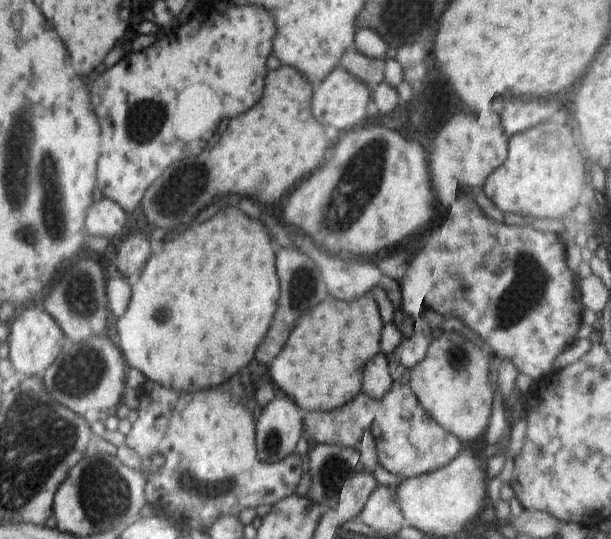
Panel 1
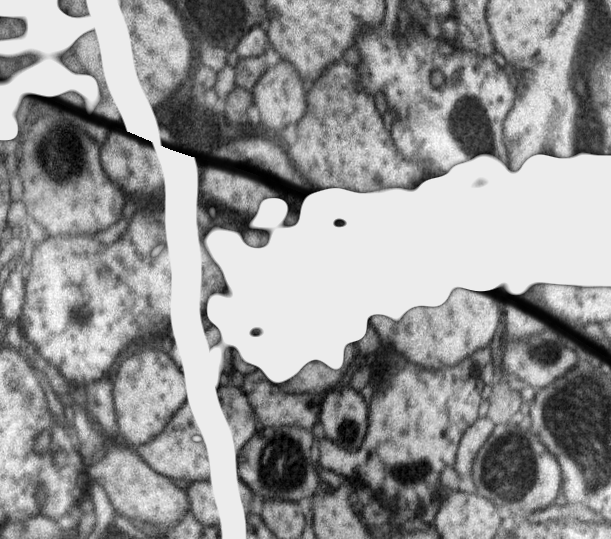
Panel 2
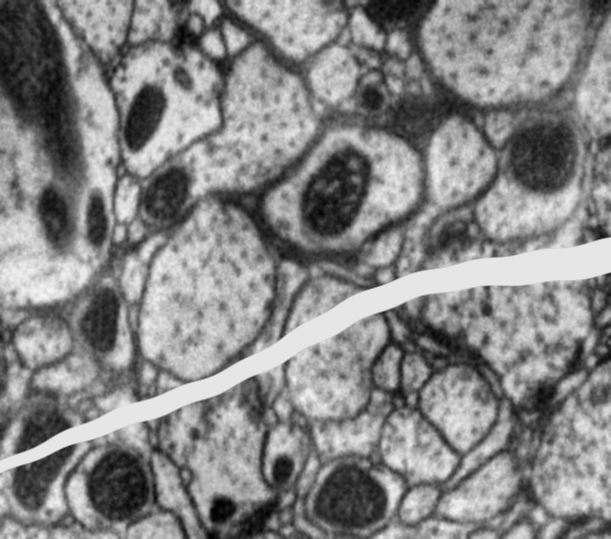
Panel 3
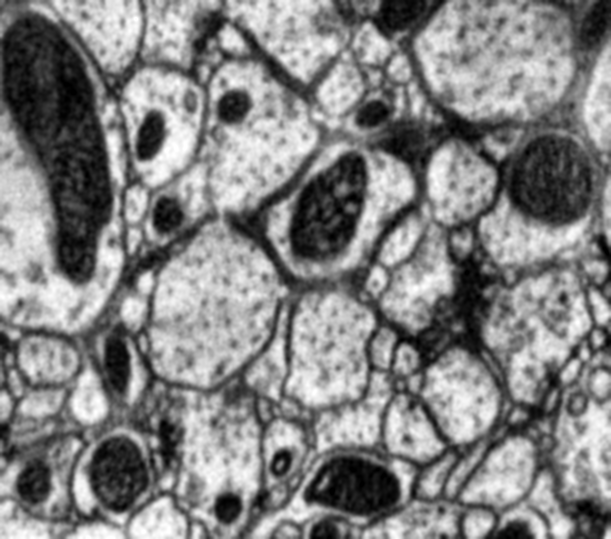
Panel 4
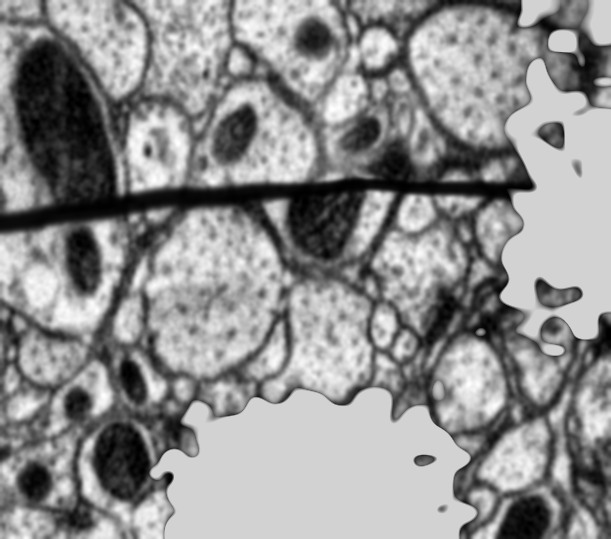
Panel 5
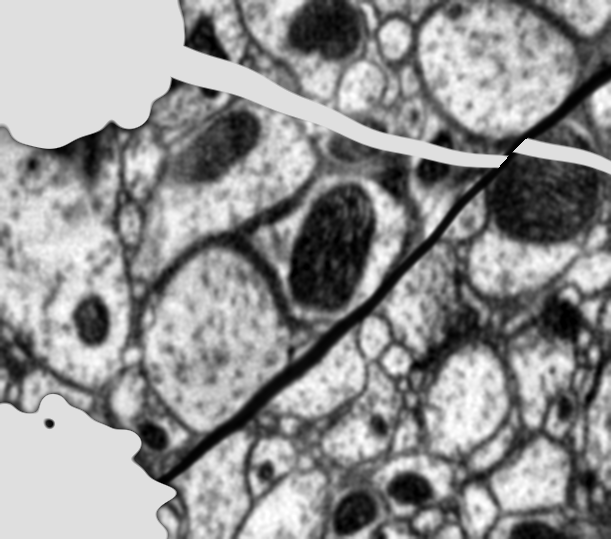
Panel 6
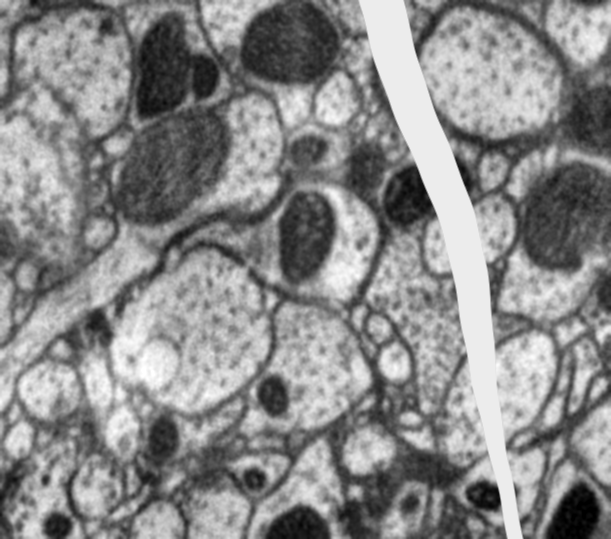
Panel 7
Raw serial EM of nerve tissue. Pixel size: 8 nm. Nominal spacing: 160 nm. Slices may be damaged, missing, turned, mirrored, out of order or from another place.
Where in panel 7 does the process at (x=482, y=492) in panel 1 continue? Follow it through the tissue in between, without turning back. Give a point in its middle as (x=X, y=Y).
(x=609, y=440)

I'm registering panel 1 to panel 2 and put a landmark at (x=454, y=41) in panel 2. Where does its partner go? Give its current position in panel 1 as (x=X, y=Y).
(x=158, y=47)

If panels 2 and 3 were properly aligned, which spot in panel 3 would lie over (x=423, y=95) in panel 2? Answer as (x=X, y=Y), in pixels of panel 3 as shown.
(x=188, y=74)

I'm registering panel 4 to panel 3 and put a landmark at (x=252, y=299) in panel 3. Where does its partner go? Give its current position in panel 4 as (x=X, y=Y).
(x=255, y=308)

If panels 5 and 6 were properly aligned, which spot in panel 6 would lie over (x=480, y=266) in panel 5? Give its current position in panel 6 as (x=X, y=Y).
(x=472, y=278)

